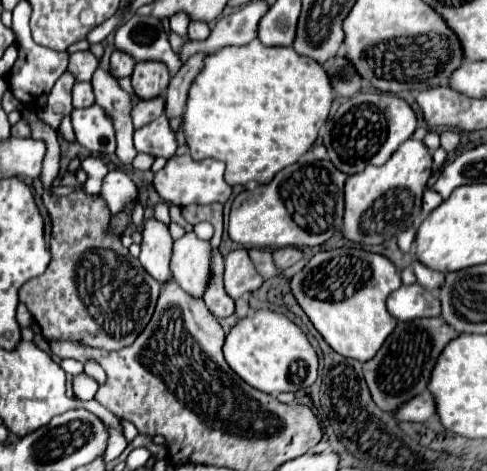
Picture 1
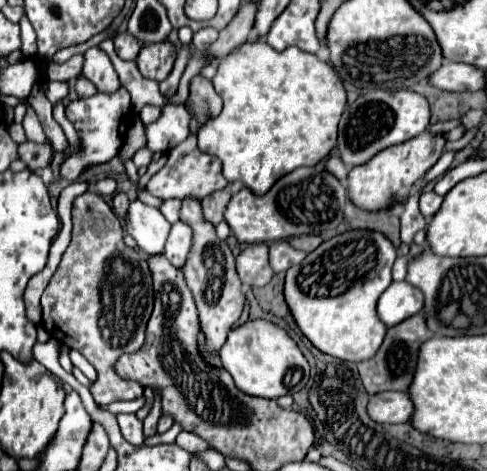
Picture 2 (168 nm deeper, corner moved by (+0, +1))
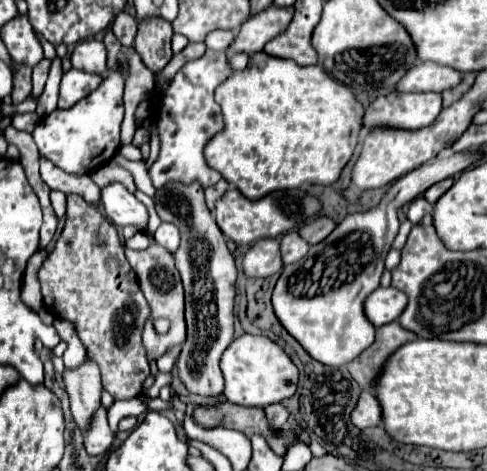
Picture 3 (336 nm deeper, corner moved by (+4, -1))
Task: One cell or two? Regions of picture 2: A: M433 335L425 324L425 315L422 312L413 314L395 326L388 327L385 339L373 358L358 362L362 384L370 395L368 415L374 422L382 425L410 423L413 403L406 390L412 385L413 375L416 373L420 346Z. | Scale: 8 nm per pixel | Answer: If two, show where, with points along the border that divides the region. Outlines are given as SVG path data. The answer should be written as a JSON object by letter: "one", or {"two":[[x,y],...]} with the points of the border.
{"A":{"two":[[405,391],[388,390],[370,395]]}}

